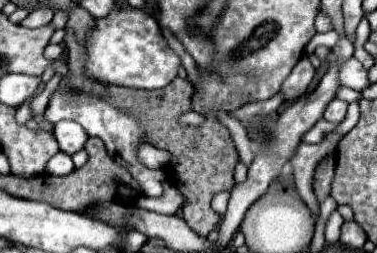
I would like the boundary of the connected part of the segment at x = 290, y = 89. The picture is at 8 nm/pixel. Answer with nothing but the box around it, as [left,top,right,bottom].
[281,56,315,102]

